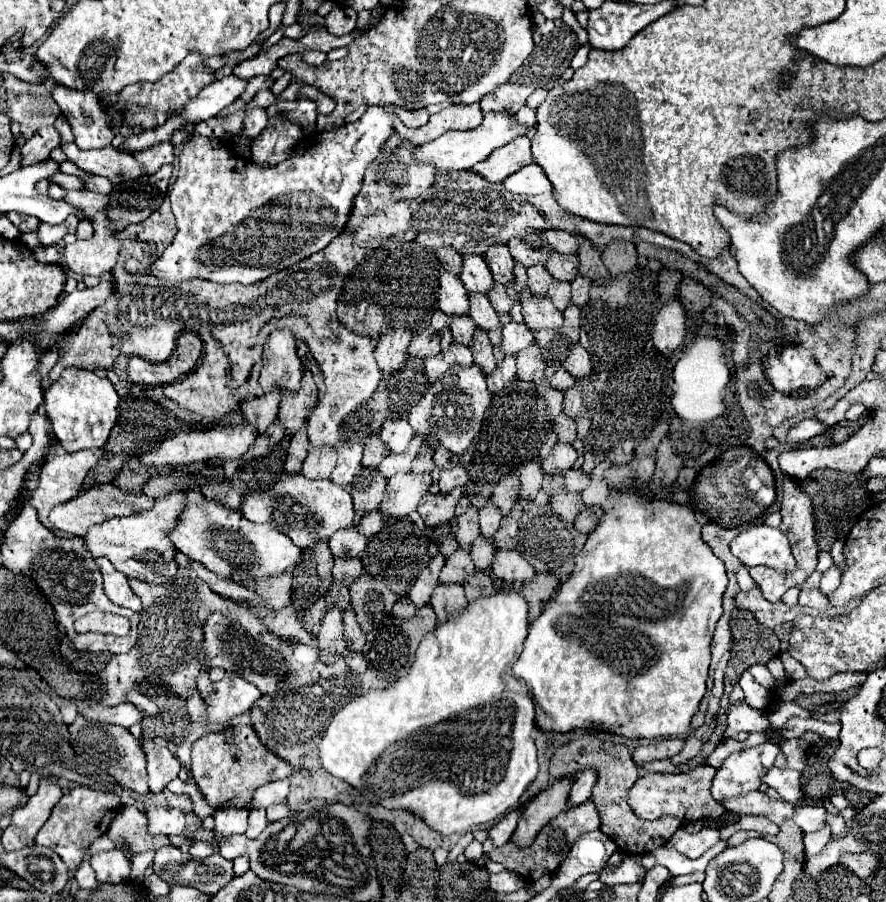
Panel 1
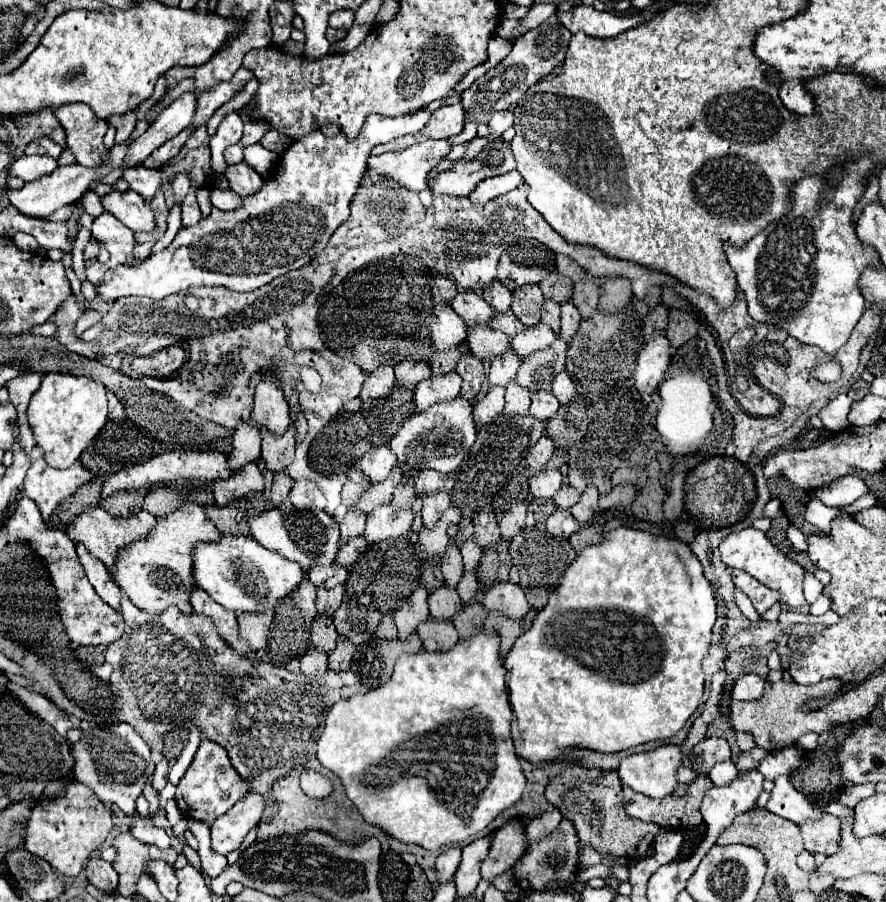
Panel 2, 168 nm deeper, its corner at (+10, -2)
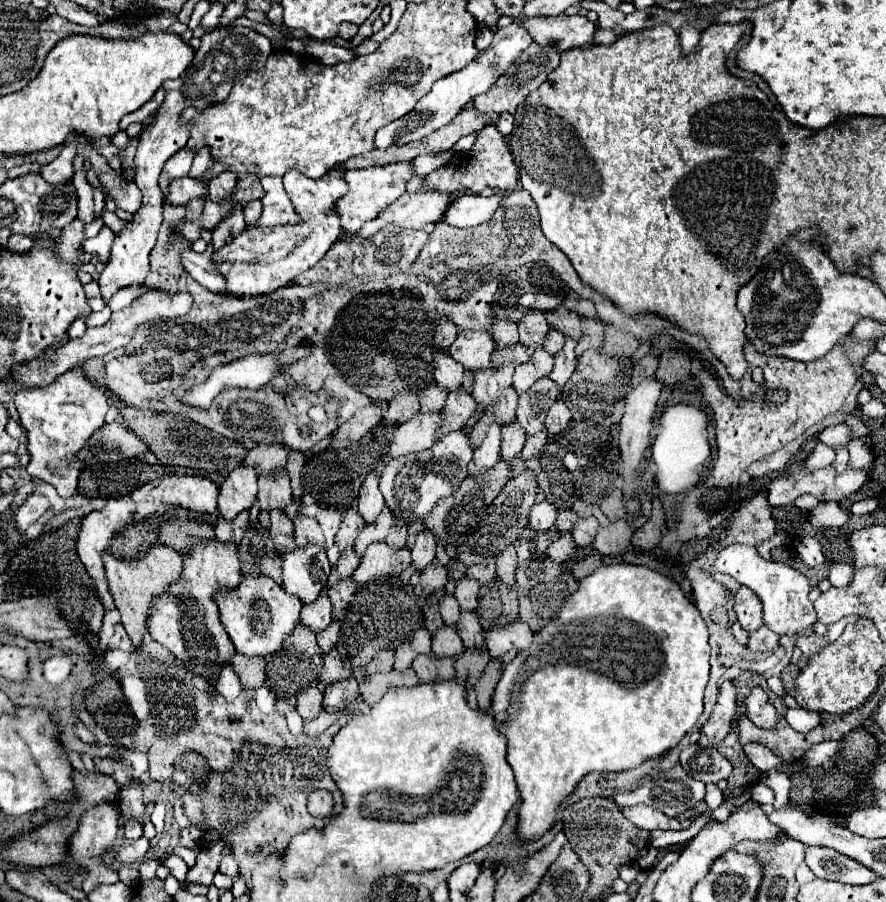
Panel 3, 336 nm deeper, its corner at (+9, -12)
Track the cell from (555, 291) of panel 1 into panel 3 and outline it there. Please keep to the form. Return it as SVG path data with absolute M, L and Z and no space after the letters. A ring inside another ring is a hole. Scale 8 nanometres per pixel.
M550 330L548 336L546 336L546 342L544 342L544 348L546 348L552 356L556 356L556 352L560 352L562 346L564 346L564 334L560 334L560 332L556 332L556 330Z

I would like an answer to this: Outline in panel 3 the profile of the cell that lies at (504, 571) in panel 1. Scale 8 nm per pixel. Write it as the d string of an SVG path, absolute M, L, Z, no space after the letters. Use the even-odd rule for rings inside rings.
M516 620L512 622L508 628L498 628L498 630L488 630L484 634L486 638L486 646L490 652L490 658L502 658L504 654L508 654L510 650L516 652L524 652L524 648L528 648L532 644L532 632L528 628L528 624Z

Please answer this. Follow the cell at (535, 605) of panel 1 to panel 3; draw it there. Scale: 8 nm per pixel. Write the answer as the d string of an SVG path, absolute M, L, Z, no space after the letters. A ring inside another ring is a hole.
M490 660L480 682L476 684L476 696L478 696L478 708L484 714L490 714L490 700L492 700L492 692L500 680L500 670L502 670L502 660Z

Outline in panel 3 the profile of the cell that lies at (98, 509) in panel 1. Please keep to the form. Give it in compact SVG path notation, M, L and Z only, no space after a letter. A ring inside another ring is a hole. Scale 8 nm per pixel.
M156 544L144 554L140 560L116 560L110 552L104 552L104 564L106 564L106 576L110 584L110 592L114 596L116 610L120 612L120 624L128 632L130 640L134 642L136 652L140 652L140 646L144 642L144 636L148 634L148 616L152 610L152 600L162 596L170 590L170 586L180 580L182 574L182 556L178 552L172 552L170 546Z

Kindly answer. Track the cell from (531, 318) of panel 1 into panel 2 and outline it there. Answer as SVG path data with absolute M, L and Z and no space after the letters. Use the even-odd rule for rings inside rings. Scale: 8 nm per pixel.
M537 322L535 326L527 326L523 332L519 332L511 340L511 346L519 358L525 358L537 350L551 346L553 340L555 340L555 332L543 322Z

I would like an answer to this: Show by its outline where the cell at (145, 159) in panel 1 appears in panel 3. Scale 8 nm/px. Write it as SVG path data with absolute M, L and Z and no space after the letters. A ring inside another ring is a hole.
M180 150L180 152L176 152L172 156L172 160L168 160L168 164L164 164L164 170L160 174L160 188L162 188L162 192L168 190L168 180L182 178L182 176L188 174L192 160L194 160L194 152Z

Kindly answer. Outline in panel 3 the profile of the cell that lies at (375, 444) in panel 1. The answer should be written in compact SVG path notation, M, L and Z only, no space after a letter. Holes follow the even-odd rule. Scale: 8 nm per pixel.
M348 508L348 512L344 512L344 520L340 524L340 530L338 530L336 538L334 538L340 554L348 546L354 546L354 542L356 542L356 538L358 538L358 534L360 534L362 528L364 528L364 520L360 518L358 510L356 508Z

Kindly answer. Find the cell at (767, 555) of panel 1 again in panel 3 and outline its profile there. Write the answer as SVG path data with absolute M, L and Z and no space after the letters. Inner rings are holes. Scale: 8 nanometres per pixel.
M732 544L726 546L716 560L716 568L740 584L748 586L762 602L762 622L766 628L776 632L778 636L794 636L802 634L806 628L810 628L816 622L816 612L812 602L808 600L810 584L804 574L794 570L788 564L782 562L766 562L756 548L744 546L744 544Z

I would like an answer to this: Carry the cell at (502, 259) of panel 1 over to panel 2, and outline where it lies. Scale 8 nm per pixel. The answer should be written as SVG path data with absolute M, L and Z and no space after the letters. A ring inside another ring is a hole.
M493 280L487 284L487 288L483 288L483 298L497 310L497 312L507 312L509 306L511 306L511 290L499 282L499 280Z

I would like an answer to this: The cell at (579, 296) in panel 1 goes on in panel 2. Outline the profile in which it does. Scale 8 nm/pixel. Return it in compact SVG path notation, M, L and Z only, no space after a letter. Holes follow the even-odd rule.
M565 302L561 306L561 330L559 330L559 334L567 342L571 342L573 334L579 328L579 322L581 322L581 316L579 316L579 310L575 310L575 304L573 302Z

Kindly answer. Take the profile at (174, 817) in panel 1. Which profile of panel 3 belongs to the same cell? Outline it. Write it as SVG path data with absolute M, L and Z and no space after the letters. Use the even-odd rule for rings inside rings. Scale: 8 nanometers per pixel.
M144 836L140 840L124 840L122 844L114 846L112 850L114 850L114 856L116 856L116 860L120 864L132 864L132 862L136 862L136 860L146 856L148 840Z

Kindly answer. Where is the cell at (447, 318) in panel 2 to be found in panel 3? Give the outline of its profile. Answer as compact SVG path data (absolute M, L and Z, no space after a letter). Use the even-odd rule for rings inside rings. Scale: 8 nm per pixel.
M434 352L432 366L434 366L434 380L438 386L442 386L448 392L458 390L462 386L464 368L456 360L452 360L452 356L442 354L442 352Z

